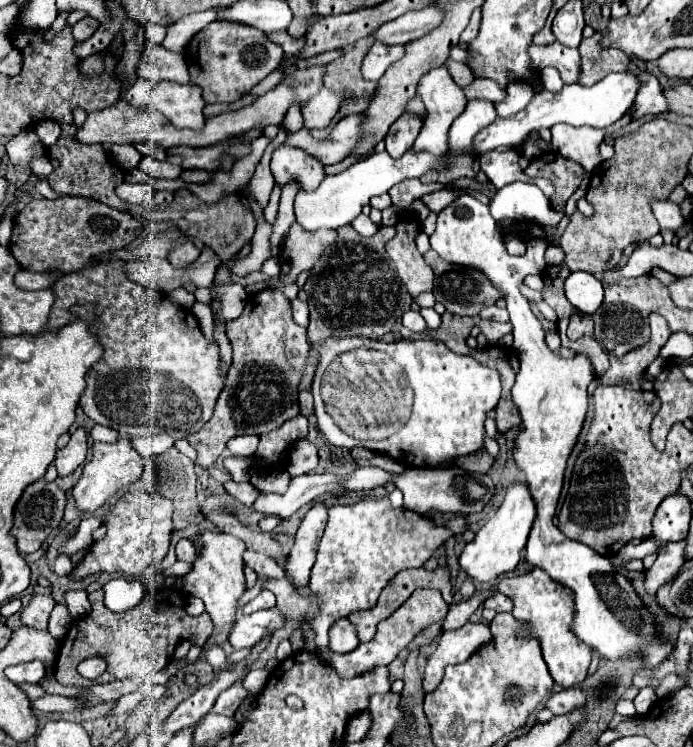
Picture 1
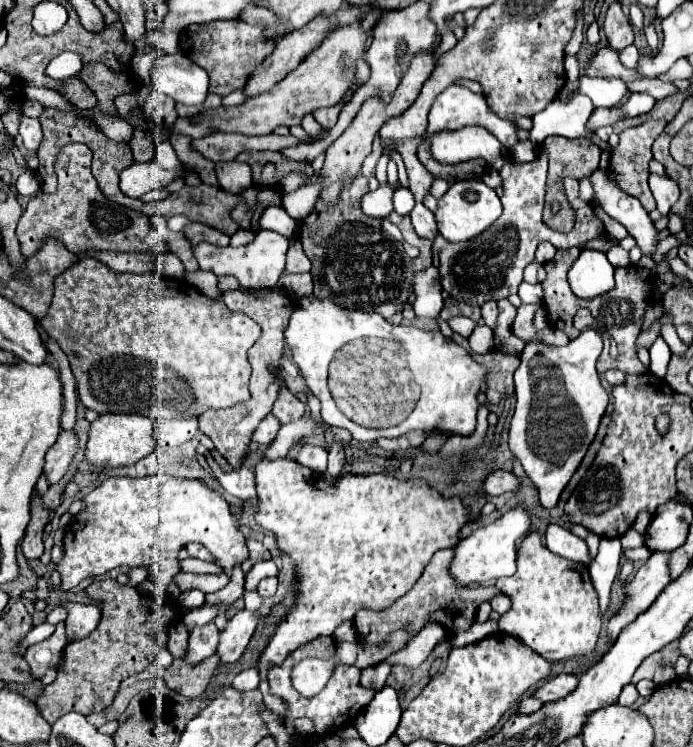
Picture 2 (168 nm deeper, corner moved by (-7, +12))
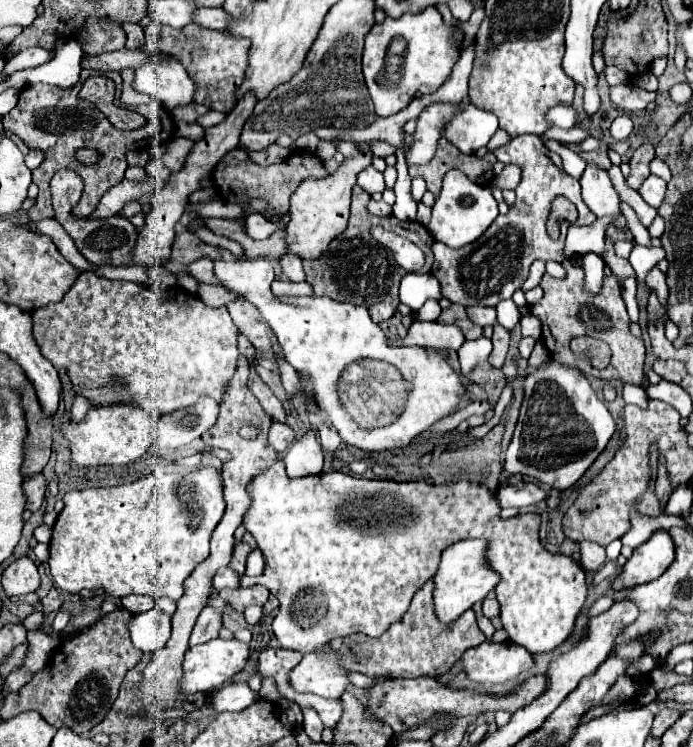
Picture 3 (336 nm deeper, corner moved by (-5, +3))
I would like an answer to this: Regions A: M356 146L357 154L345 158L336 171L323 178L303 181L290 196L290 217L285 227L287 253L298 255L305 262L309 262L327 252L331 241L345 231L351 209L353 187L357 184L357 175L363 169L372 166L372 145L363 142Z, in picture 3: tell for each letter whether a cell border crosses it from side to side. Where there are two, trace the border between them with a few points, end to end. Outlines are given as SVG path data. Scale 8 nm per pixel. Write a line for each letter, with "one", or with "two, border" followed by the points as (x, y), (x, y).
A: one

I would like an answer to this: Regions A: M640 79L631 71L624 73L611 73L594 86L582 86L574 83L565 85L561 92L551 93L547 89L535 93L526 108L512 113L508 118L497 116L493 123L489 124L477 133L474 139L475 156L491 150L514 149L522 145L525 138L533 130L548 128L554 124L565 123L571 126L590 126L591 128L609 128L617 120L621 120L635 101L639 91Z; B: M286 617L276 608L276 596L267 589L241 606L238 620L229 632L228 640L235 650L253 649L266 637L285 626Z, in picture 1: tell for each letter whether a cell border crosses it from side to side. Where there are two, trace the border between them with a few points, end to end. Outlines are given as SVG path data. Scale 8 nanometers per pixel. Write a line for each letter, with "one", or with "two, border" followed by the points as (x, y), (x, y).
A: one
B: two, border (275, 607), (257, 610), (250, 614), (240, 614)

